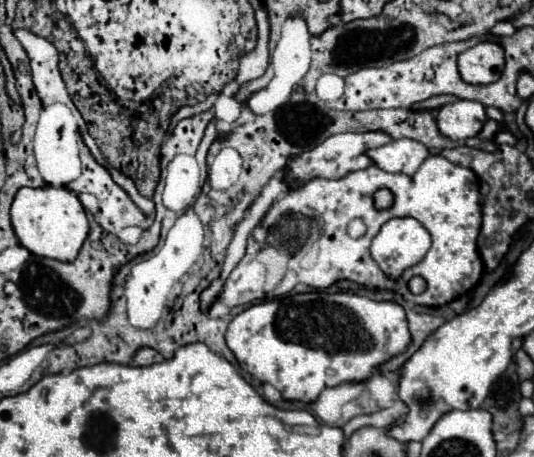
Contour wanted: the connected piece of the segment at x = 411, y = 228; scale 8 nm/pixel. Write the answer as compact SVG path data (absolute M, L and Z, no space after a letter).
M394 217L394 219L386 221L380 227L378 235L372 239L370 255L380 265L380 269L386 273L386 277L398 279L398 277L402 277L402 273L406 269L414 267L418 261L424 259L430 245L432 245L430 233L426 231L426 227L420 221L416 221L414 217Z

